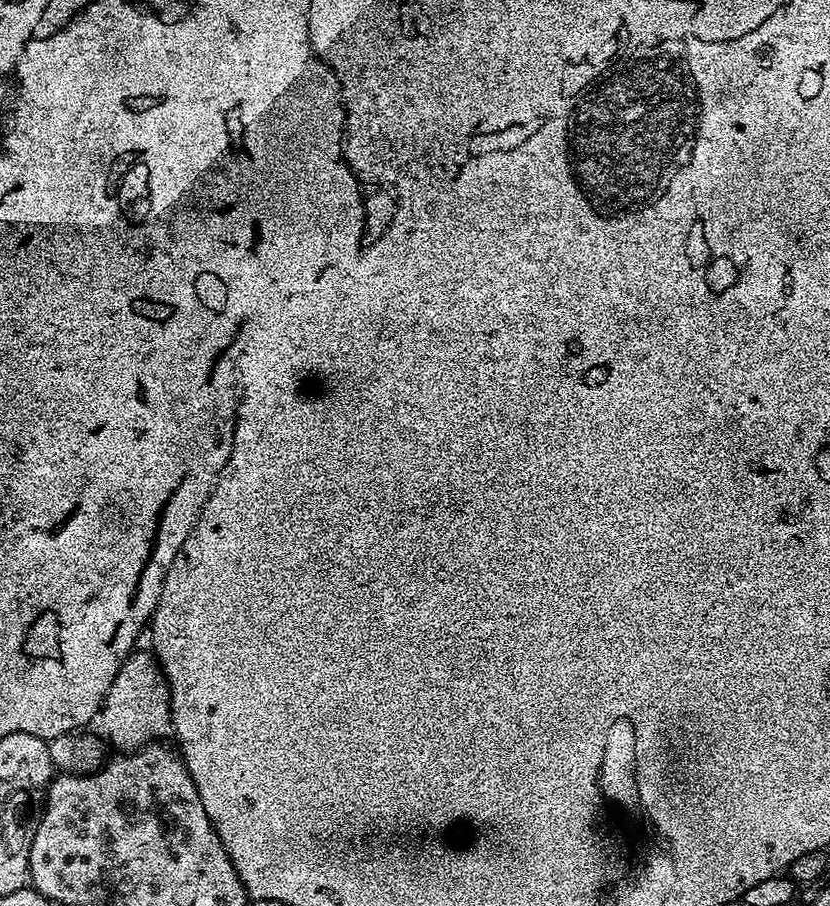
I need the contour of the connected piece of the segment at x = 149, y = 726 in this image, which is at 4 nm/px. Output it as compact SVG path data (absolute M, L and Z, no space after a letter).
M133 654L124 659L120 673L114 682L110 682L110 690L106 690L106 698L100 707L98 724L104 727L103 739L120 754L139 752L148 744L163 741L163 736L172 732L174 705L168 683L155 655L147 655Z

